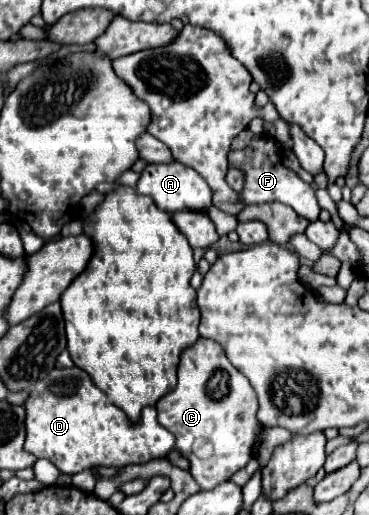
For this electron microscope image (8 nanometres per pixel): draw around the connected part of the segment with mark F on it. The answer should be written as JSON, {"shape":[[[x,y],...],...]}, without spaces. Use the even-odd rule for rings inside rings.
{"shape":[[[264,134],[254,136],[248,148],[238,150],[238,152],[230,152],[228,160],[230,160],[232,166],[244,170],[246,182],[244,182],[244,190],[240,192],[240,196],[244,196],[246,204],[282,202],[282,204],[292,206],[300,216],[304,216],[308,220],[318,220],[320,206],[318,206],[318,200],[314,196],[312,186],[306,184],[296,172],[282,166],[282,150],[278,148],[276,140],[272,140]]]}

